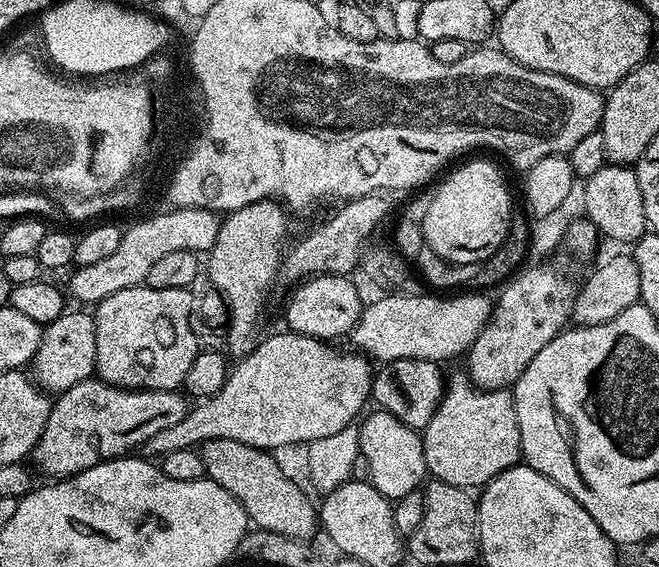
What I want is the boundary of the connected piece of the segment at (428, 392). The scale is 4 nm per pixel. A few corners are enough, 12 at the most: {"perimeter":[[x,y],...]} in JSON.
{"perimeter":[[402,358],[375,369],[371,399],[422,430],[446,387],[435,360]]}

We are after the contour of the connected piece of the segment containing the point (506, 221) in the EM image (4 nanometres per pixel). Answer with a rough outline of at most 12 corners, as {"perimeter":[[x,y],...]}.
{"perimeter":[[488,160],[453,167],[426,204],[424,242],[481,263],[512,224]]}

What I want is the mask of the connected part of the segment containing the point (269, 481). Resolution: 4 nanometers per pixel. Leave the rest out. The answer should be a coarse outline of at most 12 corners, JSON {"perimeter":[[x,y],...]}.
{"perimeter":[[205,440],[204,474],[259,531],[311,541],[318,508],[271,451]]}

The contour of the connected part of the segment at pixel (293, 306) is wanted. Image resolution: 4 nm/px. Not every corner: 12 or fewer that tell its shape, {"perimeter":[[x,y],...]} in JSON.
{"perimeter":[[348,276],[291,289],[287,327],[325,342],[347,337],[366,307]]}

